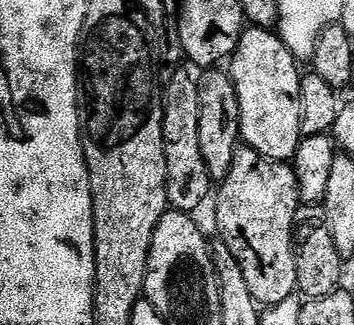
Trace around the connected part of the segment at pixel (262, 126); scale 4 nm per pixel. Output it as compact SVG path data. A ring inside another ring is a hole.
M245 27L236 51L230 57L230 75L238 94L240 139L267 160L291 161L301 142L301 65L275 31Z

